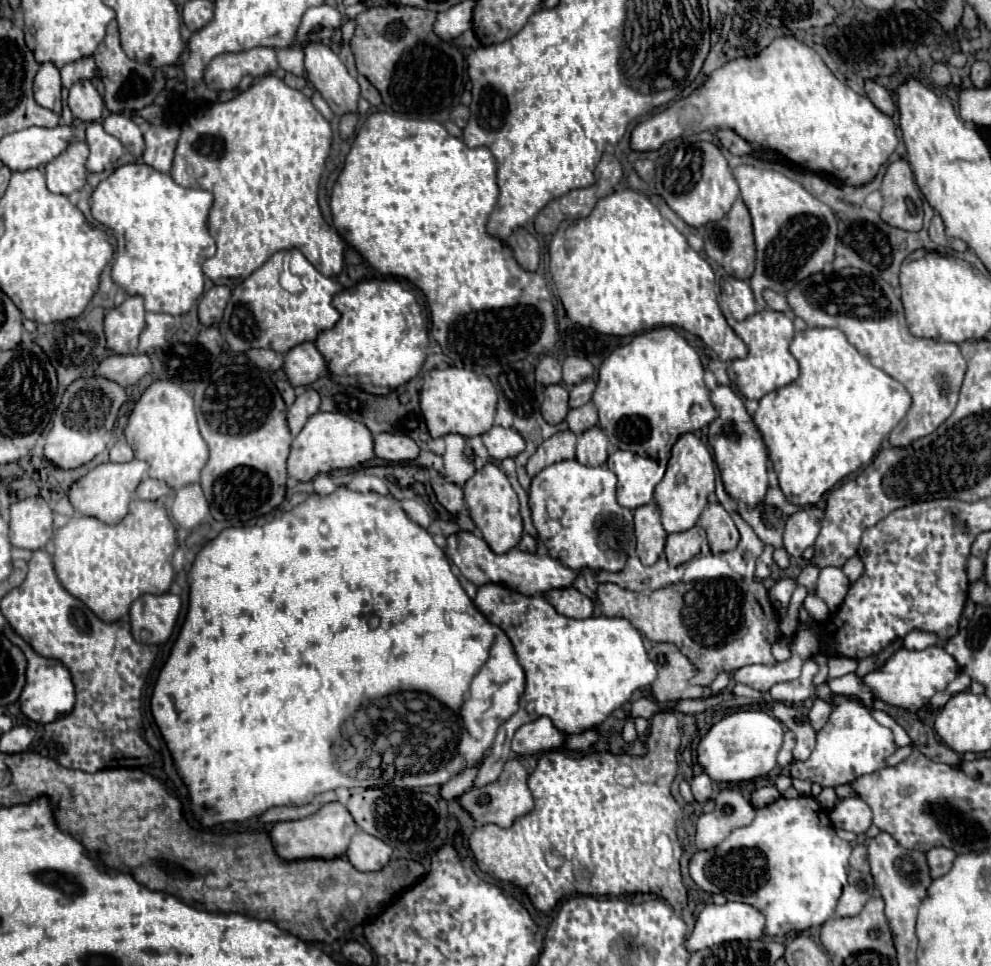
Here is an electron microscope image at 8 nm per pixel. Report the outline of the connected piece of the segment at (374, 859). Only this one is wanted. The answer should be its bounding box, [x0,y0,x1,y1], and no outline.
[346,831,392,871]

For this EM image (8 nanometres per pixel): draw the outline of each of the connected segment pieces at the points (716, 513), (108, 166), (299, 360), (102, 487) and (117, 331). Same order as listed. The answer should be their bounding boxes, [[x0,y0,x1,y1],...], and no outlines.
[[698,503,740,553],[86,123,124,173],[284,341,326,387],[68,459,148,525],[104,297,144,355]]

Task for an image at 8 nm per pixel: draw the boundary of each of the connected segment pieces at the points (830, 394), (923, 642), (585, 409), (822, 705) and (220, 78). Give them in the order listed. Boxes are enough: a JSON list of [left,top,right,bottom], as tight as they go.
[[754,329,912,507],[904,631,942,651],[566,401,598,435],[810,699,830,731],[206,47,278,89]]

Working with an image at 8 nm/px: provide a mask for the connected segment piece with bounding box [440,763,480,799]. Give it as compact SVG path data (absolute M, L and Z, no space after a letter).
M480 763L464 769L458 777L454 777L454 779L450 779L448 783L442 785L440 795L442 795L444 799L456 799L456 797L460 797L462 793L466 793L466 791L474 785L474 781L476 781L476 777L478 777L478 771L480 771Z

